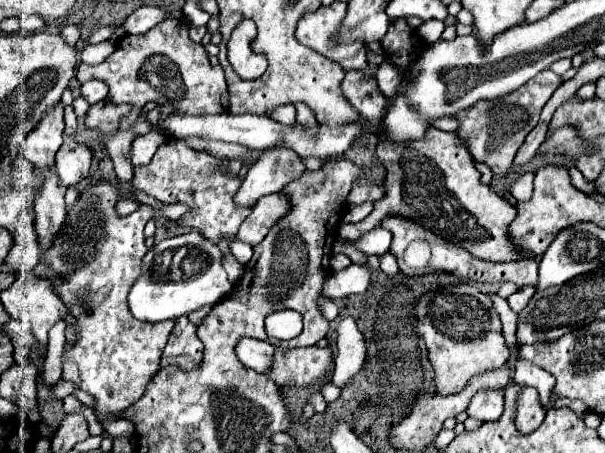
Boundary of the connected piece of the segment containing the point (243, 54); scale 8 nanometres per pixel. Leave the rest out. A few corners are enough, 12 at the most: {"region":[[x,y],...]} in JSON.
{"region":[[244,19],[226,45],[230,65],[240,77],[258,79],[266,57],[250,49],[256,23]]}

